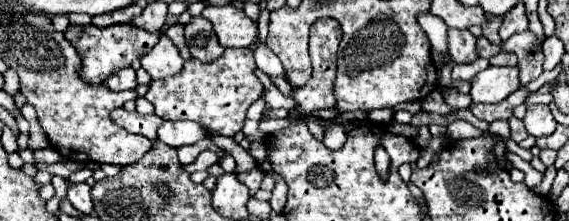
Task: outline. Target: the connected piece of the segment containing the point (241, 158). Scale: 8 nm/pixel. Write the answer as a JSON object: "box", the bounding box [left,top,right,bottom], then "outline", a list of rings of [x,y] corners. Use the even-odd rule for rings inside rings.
{"box":[231,145,255,173],"outline":[[[239,145],[239,149],[235,151],[235,153],[231,153],[233,155],[233,159],[235,159],[235,163],[237,163],[237,169],[235,169],[235,173],[243,173],[243,171],[249,171],[251,167],[255,167],[255,161],[253,161],[253,157]]]}

